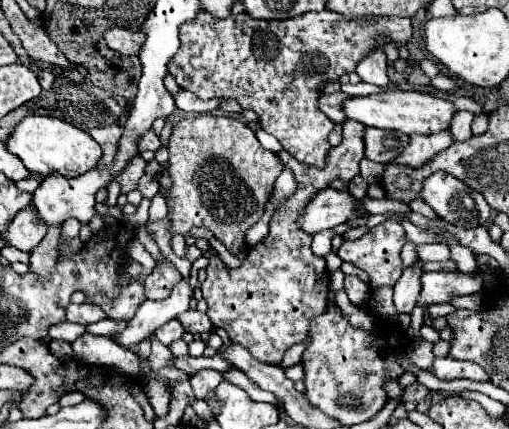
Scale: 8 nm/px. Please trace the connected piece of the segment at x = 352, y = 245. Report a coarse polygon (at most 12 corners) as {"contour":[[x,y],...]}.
{"contour":[[398,221],[376,225],[338,257],[370,277],[372,289],[394,287],[402,271],[406,231]]}

